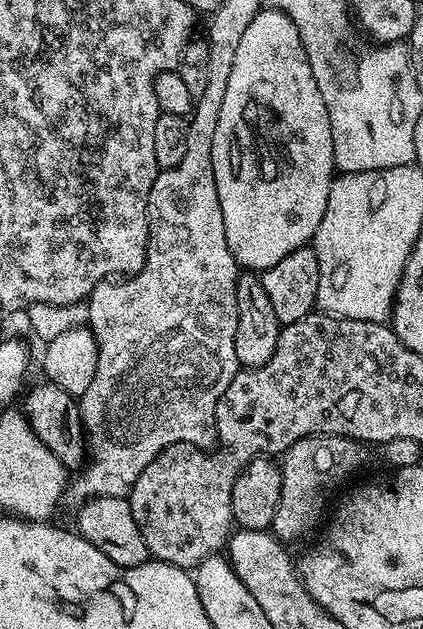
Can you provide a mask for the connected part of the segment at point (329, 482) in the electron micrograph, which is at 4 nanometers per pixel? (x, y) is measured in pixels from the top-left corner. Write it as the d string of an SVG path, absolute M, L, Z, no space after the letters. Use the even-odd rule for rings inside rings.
M312 434L308 438L298 440L289 450L284 451L280 462L282 472L282 496L278 496L278 512L274 512L270 530L281 542L291 544L295 538L308 534L320 522L332 493L347 480L348 474L360 470L367 460L368 454L365 443L354 438L344 438L341 434Z

